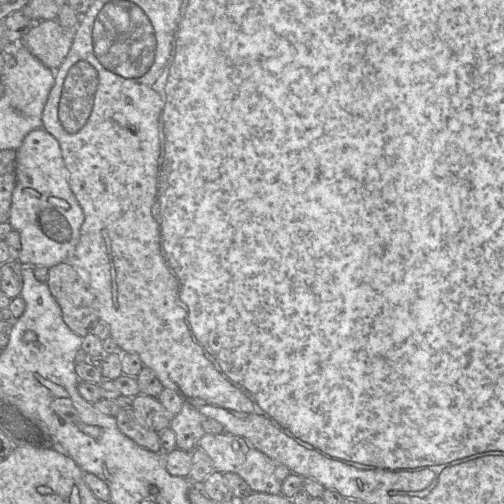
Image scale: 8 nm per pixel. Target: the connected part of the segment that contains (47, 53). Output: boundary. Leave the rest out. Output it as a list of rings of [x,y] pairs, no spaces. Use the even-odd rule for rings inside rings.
[[[56,20],[35,22],[19,42],[48,69],[55,71],[70,51],[74,32],[62,28]]]

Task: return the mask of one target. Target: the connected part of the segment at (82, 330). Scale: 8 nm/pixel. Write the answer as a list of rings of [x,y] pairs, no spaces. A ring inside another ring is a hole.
[[[68,262],[52,266],[48,270],[47,285],[61,308],[65,324],[81,337],[91,333],[93,325],[99,320],[95,310],[95,298],[89,284],[82,279],[78,270]]]

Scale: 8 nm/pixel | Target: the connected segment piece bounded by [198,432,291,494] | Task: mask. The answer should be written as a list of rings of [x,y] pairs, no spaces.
[[[225,432],[221,434],[205,433],[198,448],[201,448],[210,456],[215,471],[237,473],[248,484],[252,492],[281,494],[282,483],[291,473],[285,464],[252,446],[244,438]]]

